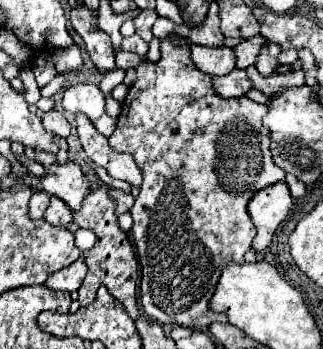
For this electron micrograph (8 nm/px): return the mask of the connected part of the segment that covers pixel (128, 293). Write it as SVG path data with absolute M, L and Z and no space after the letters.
M106 186L98 188L96 192L88 194L82 202L82 208L78 212L74 212L74 224L78 224L80 228L92 228L94 234L96 234L96 244L94 248L90 248L88 252L84 252L84 262L88 266L88 274L78 290L80 294L80 306L88 306L94 296L96 296L96 290L104 284L108 288L108 292L119 300L126 312L130 314L130 318L136 318L140 314L140 310L135 308L135 305L140 306L138 297L138 280L140 280L140 264L138 264L138 258L134 254L134 248L128 240L128 234L120 230L118 226L118 218L114 214L114 200L110 198Z

